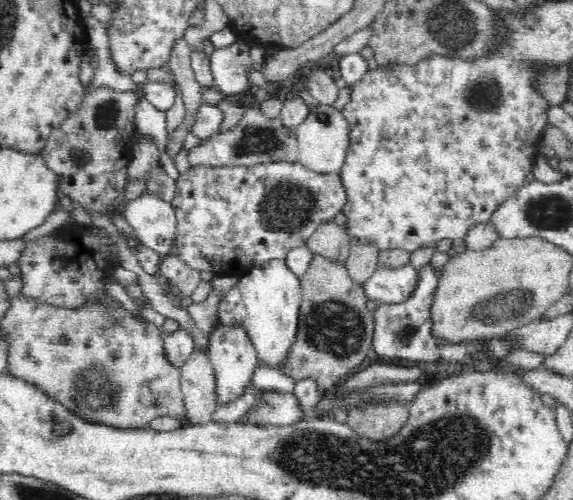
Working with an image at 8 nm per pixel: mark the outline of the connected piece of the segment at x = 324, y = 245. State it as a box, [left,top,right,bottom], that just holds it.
[306,220,350,264]

